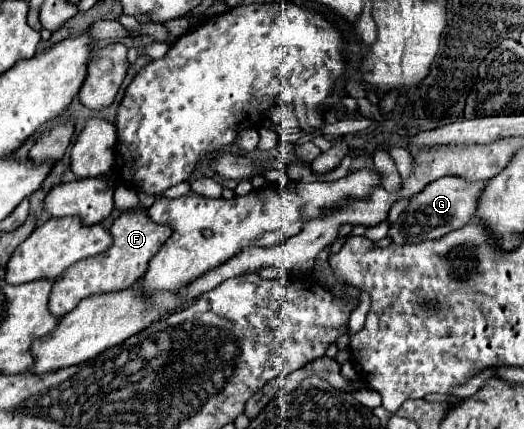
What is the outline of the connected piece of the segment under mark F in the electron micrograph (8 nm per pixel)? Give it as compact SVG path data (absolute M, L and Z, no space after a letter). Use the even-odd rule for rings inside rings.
M145 211L121 213L121 217L115 219L109 231L113 235L113 243L103 255L95 255L93 259L83 259L75 263L75 267L69 267L59 279L55 279L49 295L49 311L55 317L67 315L85 297L129 289L133 283L137 283L143 277L149 259L163 247L167 237L171 237L171 229L167 225L151 223Z

